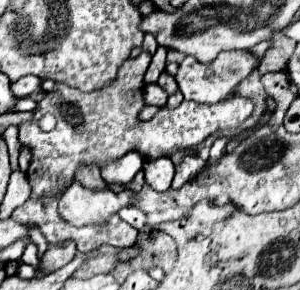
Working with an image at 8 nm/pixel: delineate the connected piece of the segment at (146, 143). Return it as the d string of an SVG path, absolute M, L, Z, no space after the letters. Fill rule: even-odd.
M128 67L120 69L118 77L106 85L102 91L84 93L80 89L68 87L64 83L56 83L56 89L48 93L38 107L34 109L34 119L30 123L22 123L20 129L20 143L32 147L32 161L28 169L28 181L32 193L24 205L16 209L16 221L38 227L48 243L62 243L66 239L74 239L80 253L88 253L104 241L104 235L94 237L94 233L82 233L82 229L68 225L58 215L58 201L62 191L76 181L76 173L86 165L96 165L98 169L106 167L108 163L124 157L130 151L138 151L146 155L148 161L156 161L160 157L172 157L180 149L192 149L210 137L216 131L226 131L242 125L254 111L254 101L248 97L232 95L218 105L204 105L194 101L182 101L176 109L160 109L152 121L136 119L136 101L138 101L138 71ZM52 117L56 117L56 127L52 124Z

